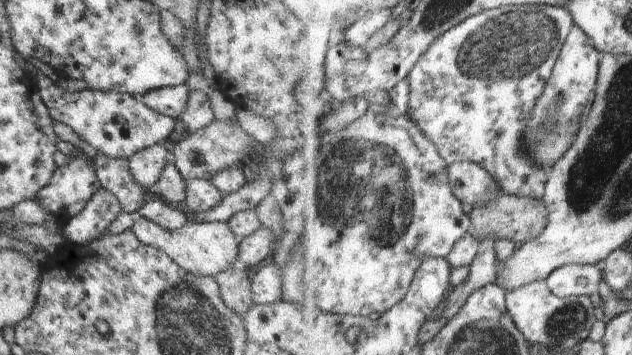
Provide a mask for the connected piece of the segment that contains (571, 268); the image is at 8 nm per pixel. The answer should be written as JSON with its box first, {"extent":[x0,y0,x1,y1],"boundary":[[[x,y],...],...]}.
{"extent":[546,264,605,297],"boundary":[[[570,264],[554,270],[546,281],[560,297],[591,296],[605,281],[603,272],[597,265]]]}

